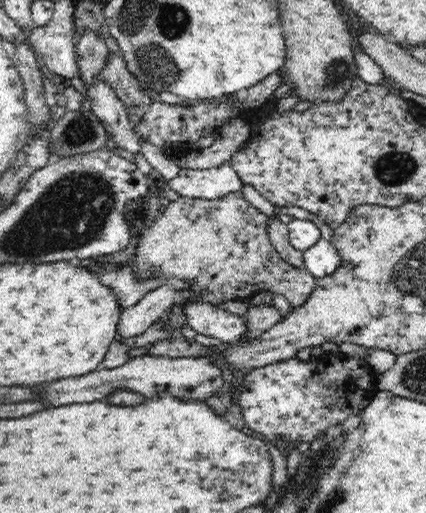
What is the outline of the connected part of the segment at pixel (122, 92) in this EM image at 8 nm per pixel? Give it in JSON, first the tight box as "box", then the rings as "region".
{"box":[97,43,152,109],"region":[[[112,43],[109,50],[109,58],[97,75],[115,91],[115,95],[126,106],[133,105],[143,109],[149,108],[152,103],[148,92],[143,90],[140,81],[126,69],[121,49],[118,48],[117,44]]]}

